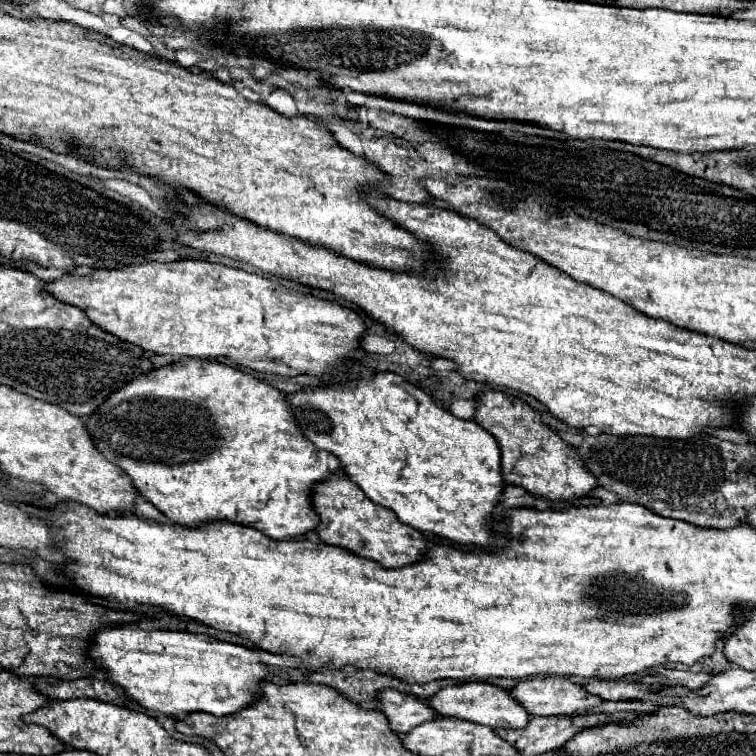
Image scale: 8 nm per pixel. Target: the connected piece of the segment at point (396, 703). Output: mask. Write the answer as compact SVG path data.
M385 690L385 694L379 696L379 704L391 728L399 734L405 734L419 724L437 718L437 712L425 700L399 690Z

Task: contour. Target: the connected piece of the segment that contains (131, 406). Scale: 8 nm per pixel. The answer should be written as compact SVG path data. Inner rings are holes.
M183 358L177 360L171 366L163 366L153 370L153 374L143 374L141 378L133 378L133 382L129 382L129 386L125 386L125 390L119 390L117 394L113 394L113 398L109 398L109 402L105 402L101 406L101 410L97 410L97 414L89 416L87 420L87 430L95 442L95 446L105 454L105 458L113 464L117 464L121 470L125 470L133 484L137 486L139 494L149 500L151 504L155 504L167 518L171 518L177 524L183 526L203 526L209 522L233 522L233 524L243 524L243 526L251 526L255 530L261 530L265 536L273 538L273 540L287 540L287 538L301 538L313 530L317 530L321 518L313 508L313 486L331 478L333 474L339 474L343 464L339 458L333 458L333 454L317 450L313 446L313 442L309 442L309 438L305 438L301 426L297 424L297 418L293 418L293 406L289 402L289 398L285 398L287 394L273 388L271 384L239 370L227 364L221 364L217 360L197 360L197 358Z

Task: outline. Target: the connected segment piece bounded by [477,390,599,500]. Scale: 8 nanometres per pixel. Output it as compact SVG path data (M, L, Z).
M489 390L479 396L477 424L491 432L501 446L501 466L507 484L525 488L531 494L549 500L579 500L587 498L599 484L585 468L573 446L569 446L557 432L543 424L541 414L517 396Z

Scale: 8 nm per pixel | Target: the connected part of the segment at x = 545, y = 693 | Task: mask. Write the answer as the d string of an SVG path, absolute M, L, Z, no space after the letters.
M561 676L523 680L511 690L511 696L533 716L581 716L605 702Z

